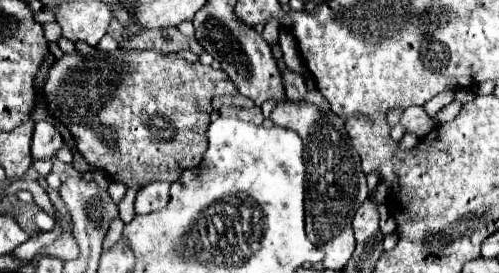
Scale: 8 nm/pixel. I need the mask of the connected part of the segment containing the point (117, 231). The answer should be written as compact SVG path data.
M120 217L114 219L114 223L110 223L110 231L108 231L106 239L104 239L104 251L110 249L110 247L112 247L112 245L122 237L122 229L124 229L124 223L122 223Z

